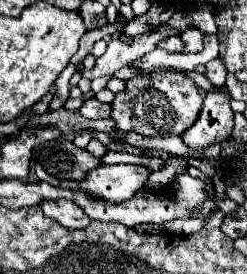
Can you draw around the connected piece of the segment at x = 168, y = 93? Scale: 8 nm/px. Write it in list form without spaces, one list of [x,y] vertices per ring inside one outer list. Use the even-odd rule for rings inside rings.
[[[160,68],[156,72],[126,80],[126,88],[118,92],[116,100],[112,102],[112,118],[116,120],[120,132],[134,130],[142,136],[182,134],[198,118],[204,98],[206,90],[198,88],[196,82],[188,78],[184,72]]]

